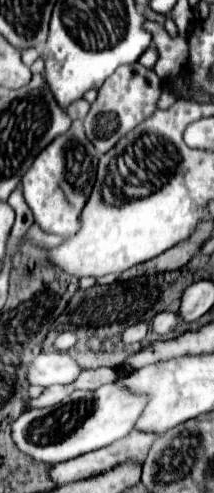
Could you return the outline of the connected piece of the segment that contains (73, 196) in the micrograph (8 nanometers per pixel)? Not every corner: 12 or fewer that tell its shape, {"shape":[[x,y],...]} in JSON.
{"shape":[[81,120],[33,162],[23,194],[47,234],[69,236],[99,152]]}

